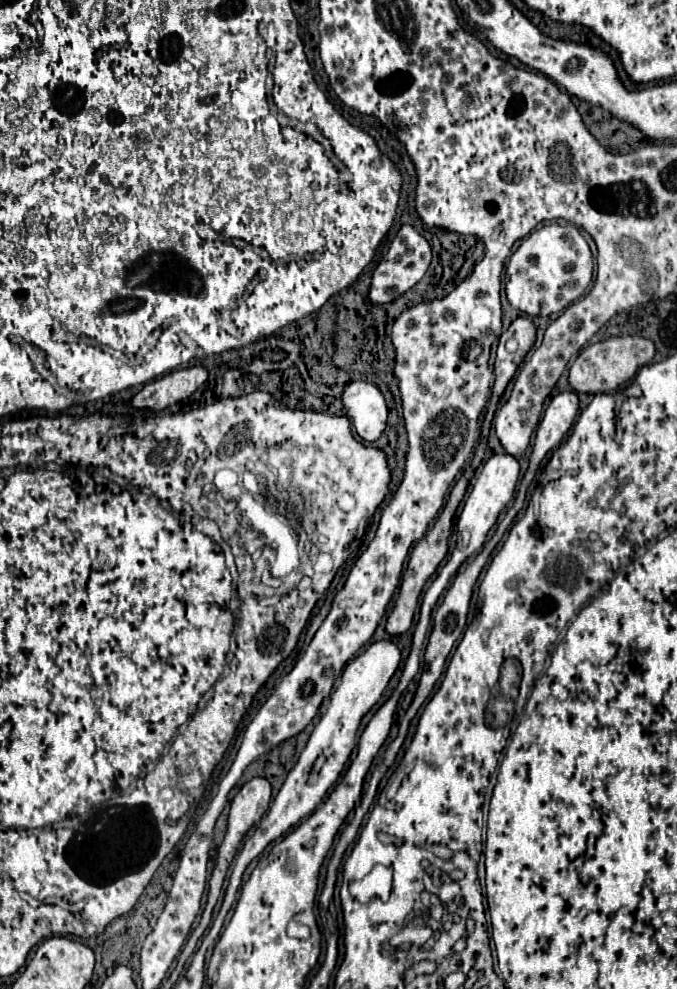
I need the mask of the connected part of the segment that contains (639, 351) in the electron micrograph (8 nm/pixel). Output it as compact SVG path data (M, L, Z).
M641 336L607 338L603 342L589 344L579 352L577 360L569 368L569 384L575 392L589 392L589 394L615 392L621 384L631 380L639 368L649 364L653 356L655 356L655 346L647 338Z

